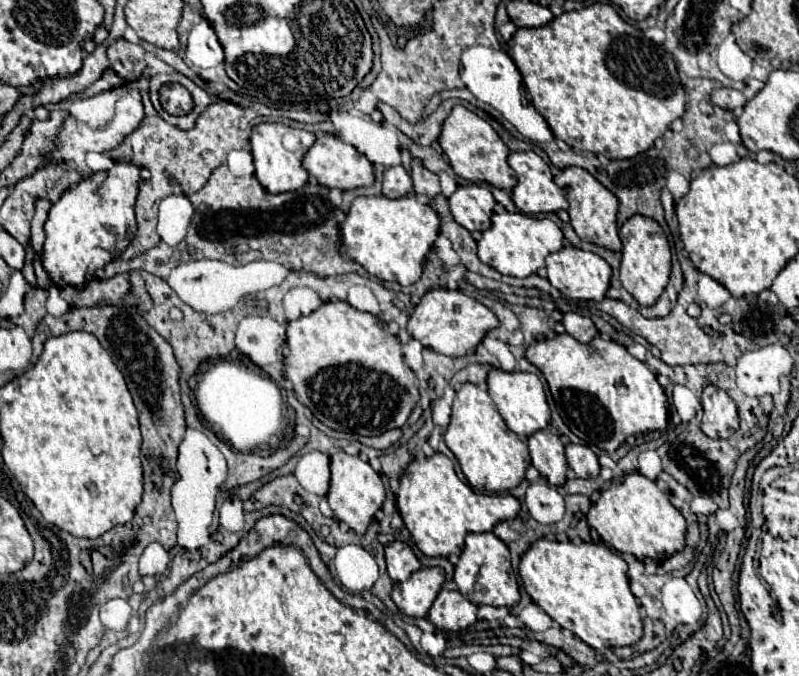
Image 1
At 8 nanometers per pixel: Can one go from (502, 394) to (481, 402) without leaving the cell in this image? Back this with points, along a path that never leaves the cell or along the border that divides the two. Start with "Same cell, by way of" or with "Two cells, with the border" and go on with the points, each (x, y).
Two cells, with the border (486, 387), (508, 429), (511, 429), (518, 437), (525, 440)

